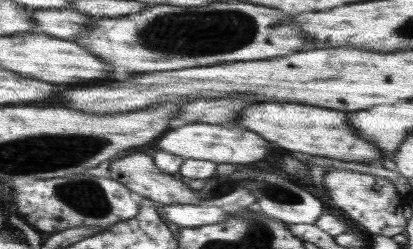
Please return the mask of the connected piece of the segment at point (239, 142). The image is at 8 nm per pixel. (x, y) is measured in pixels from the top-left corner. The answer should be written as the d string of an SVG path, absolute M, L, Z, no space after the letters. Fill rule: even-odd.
M189 123L179 129L165 133L157 147L173 155L191 157L191 159L211 159L215 163L253 163L263 159L269 153L269 141L259 137L257 133L243 129L243 127L223 127L223 125L209 125L209 123Z

